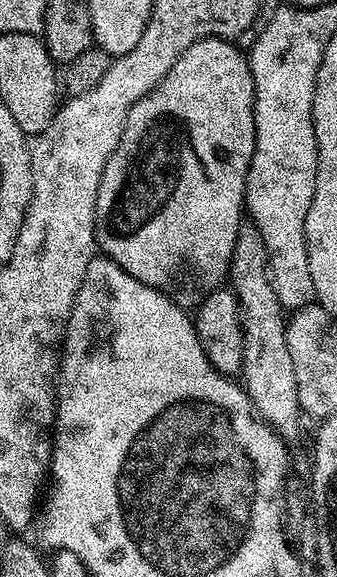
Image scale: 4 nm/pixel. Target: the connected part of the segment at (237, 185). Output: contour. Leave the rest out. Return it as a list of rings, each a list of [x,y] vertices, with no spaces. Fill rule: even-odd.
[[[206,37],[203,41],[192,43],[176,63],[172,63],[172,71],[164,75],[164,79],[144,99],[140,99],[128,111],[128,119],[124,123],[124,135],[120,135],[120,143],[116,151],[108,159],[102,172],[100,187],[96,195],[96,219],[94,235],[96,245],[105,256],[110,257],[132,279],[144,283],[148,287],[158,289],[170,301],[175,301],[181,309],[187,311],[197,307],[212,290],[219,288],[227,280],[230,272],[232,251],[236,247],[236,239],[244,228],[244,206],[246,204],[246,176],[252,163],[252,155],[256,147],[256,127],[254,126],[254,80],[250,63],[245,52],[237,49],[235,42],[221,37]]]

